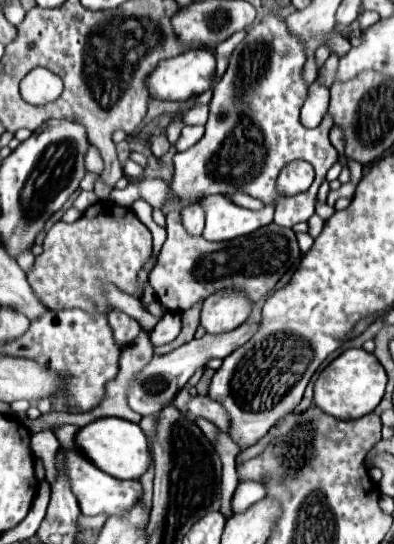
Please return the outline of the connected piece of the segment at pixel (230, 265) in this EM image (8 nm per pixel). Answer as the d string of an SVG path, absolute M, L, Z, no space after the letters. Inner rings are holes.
M170 211L166 215L166 231L168 239L162 245L156 267L150 273L150 285L156 301L160 301L172 313L182 313L218 291L232 289L244 293L248 301L256 305L300 259L294 231L276 223L232 241L210 243L202 237L190 237L180 223L180 213Z

